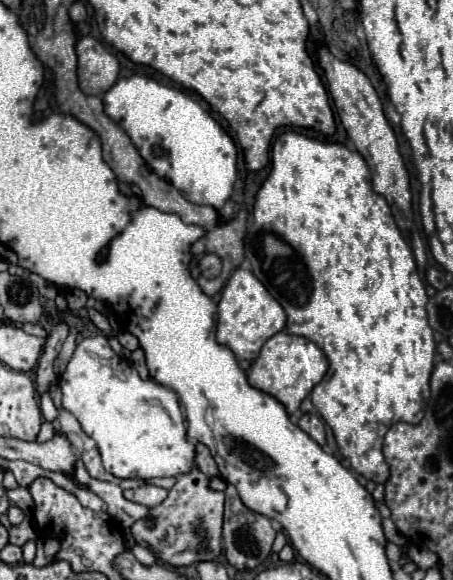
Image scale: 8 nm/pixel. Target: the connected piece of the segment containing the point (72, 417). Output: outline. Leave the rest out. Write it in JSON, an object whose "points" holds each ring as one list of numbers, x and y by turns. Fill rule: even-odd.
{"points":[[94,335,78,343,66,371,60,375,60,389,61,432,79,456,84,451,98,449,104,469,114,477,176,477,194,465,194,445,186,439,178,395,152,379,142,381,136,369,112,351,104,335],[75,434,82,434,82,441,75,441]]}

